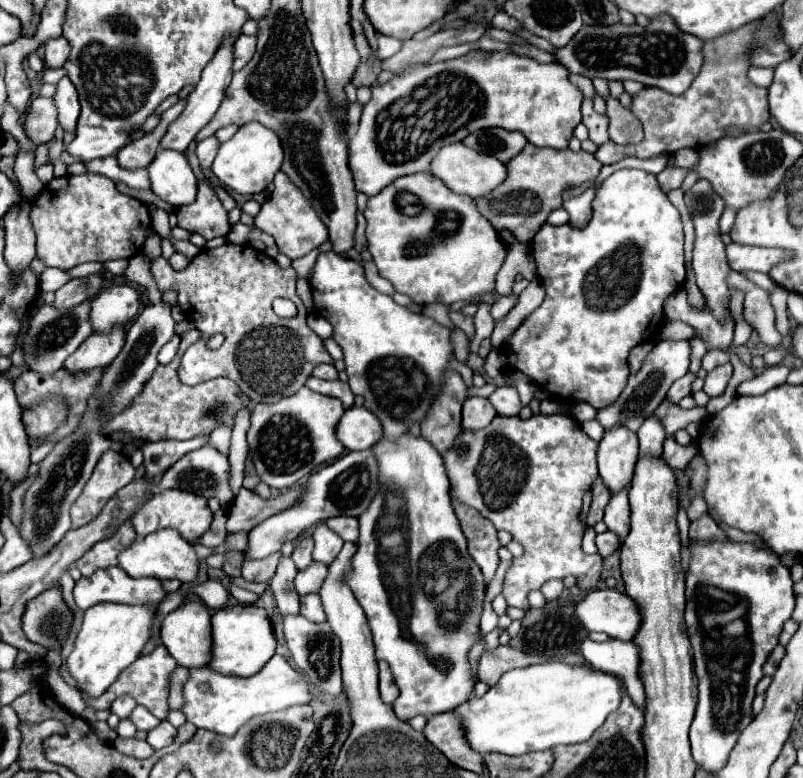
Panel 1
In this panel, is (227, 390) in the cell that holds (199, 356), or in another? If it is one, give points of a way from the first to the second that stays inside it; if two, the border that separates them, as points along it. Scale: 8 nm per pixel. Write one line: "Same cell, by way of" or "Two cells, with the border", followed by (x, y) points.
Two cells, with the border (187, 385), (200, 385), (211, 379), (226, 377), (239, 385), (243, 393), (250, 399), (251, 405)

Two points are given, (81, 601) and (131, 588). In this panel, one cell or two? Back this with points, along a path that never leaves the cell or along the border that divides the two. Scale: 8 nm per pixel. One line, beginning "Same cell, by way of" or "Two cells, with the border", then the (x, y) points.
Same cell, by way of (122, 590)

